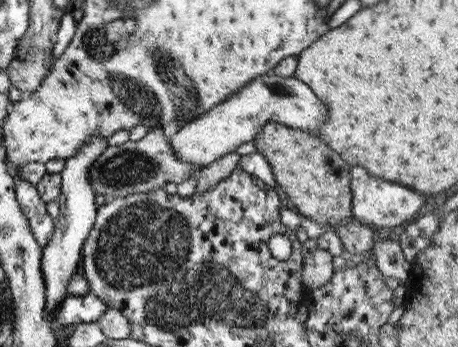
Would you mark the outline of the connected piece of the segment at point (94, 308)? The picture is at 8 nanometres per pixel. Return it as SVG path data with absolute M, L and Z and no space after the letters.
M89 290L83 296L67 294L60 300L60 306L56 306L54 323L67 330L80 323L94 324L106 309L108 309L108 305L104 305Z

